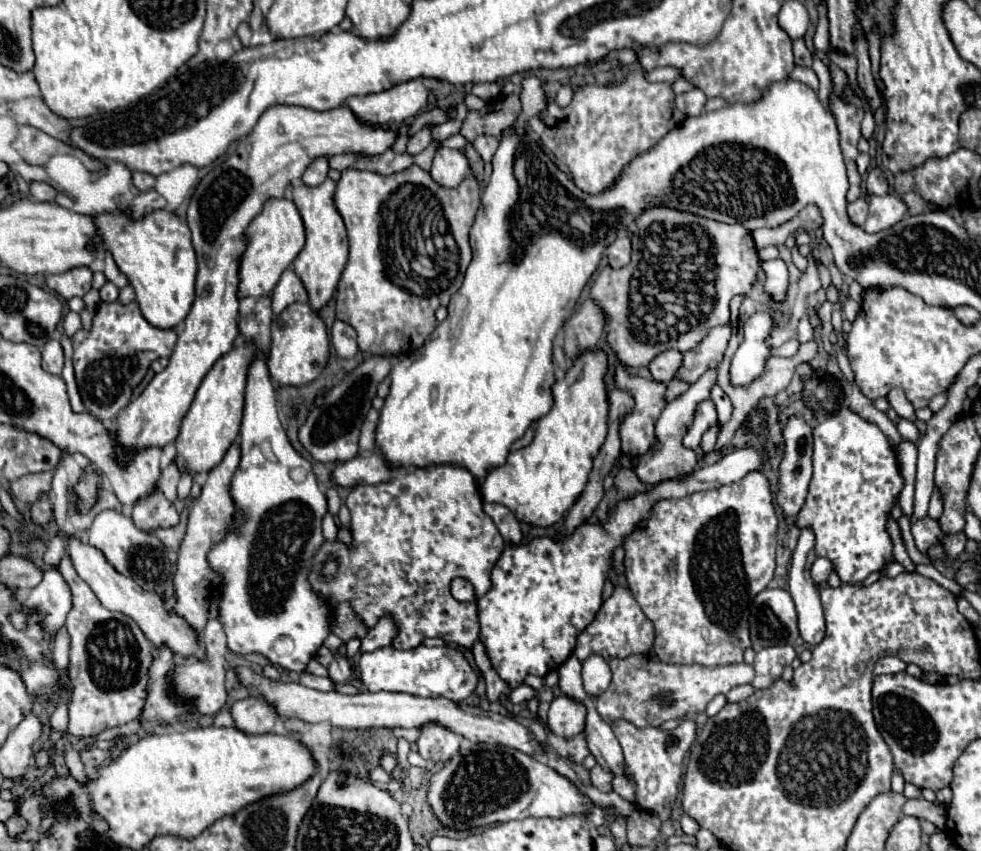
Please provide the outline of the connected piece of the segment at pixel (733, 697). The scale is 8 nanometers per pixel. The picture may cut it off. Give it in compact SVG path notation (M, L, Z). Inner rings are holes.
M747 683L747 685L737 685L737 687L733 687L733 689L727 693L727 701L729 701L729 703L743 701L743 699L747 699L753 691L755 691L755 687L753 687L751 683Z

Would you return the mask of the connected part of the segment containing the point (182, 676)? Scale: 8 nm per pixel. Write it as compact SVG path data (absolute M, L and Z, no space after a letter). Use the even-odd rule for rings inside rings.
M217 619L207 623L201 643L203 643L203 653L197 655L195 659L187 659L183 663L177 663L177 669L173 671L171 679L173 679L175 693L181 695L183 699L193 699L195 711L199 715L215 715L227 703L225 675L227 675L227 653L229 653L225 631Z

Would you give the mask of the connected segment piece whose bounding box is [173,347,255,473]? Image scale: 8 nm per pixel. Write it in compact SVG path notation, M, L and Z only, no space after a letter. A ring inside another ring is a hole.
M239 347L223 355L213 369L205 375L203 383L197 389L197 395L183 417L179 437L175 439L177 455L173 463L179 467L181 473L201 473L209 471L215 465L221 463L223 455L227 453L229 445L239 435L241 417L243 417L243 395L245 395L245 379L247 379L247 367L253 359L253 349Z

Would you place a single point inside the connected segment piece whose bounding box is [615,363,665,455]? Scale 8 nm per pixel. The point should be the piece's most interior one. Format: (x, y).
(637, 427)

